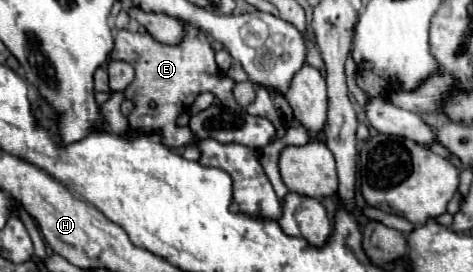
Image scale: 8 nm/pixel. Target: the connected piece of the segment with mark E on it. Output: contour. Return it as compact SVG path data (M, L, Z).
M184 23L184 27L186 27L186 37L176 47L158 43L150 33L130 33L126 29L114 31L114 49L110 53L112 59L128 61L136 69L134 81L124 91L124 95L136 103L134 111L128 117L128 123L134 129L160 131L164 145L172 149L192 143L194 133L190 131L190 127L178 127L176 121L184 111L188 111L188 107L194 103L194 99L200 93L210 91L230 109L242 109L232 95L234 81L228 75L224 75L214 61L214 49L210 45L210 37L188 23Z

